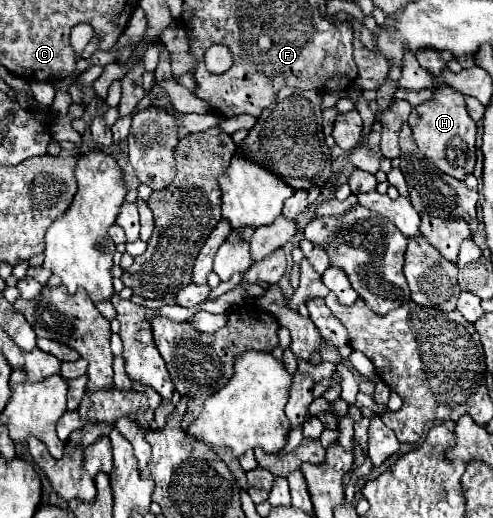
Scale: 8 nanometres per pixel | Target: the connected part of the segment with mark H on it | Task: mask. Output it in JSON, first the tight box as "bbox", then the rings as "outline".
{"bbox":[409,86,477,180],"outline":[[[445,86],[433,92],[433,98],[415,106],[409,116],[409,126],[419,150],[445,174],[465,180],[467,174],[475,168],[475,136],[477,124],[467,114],[465,98],[457,90]]]}

